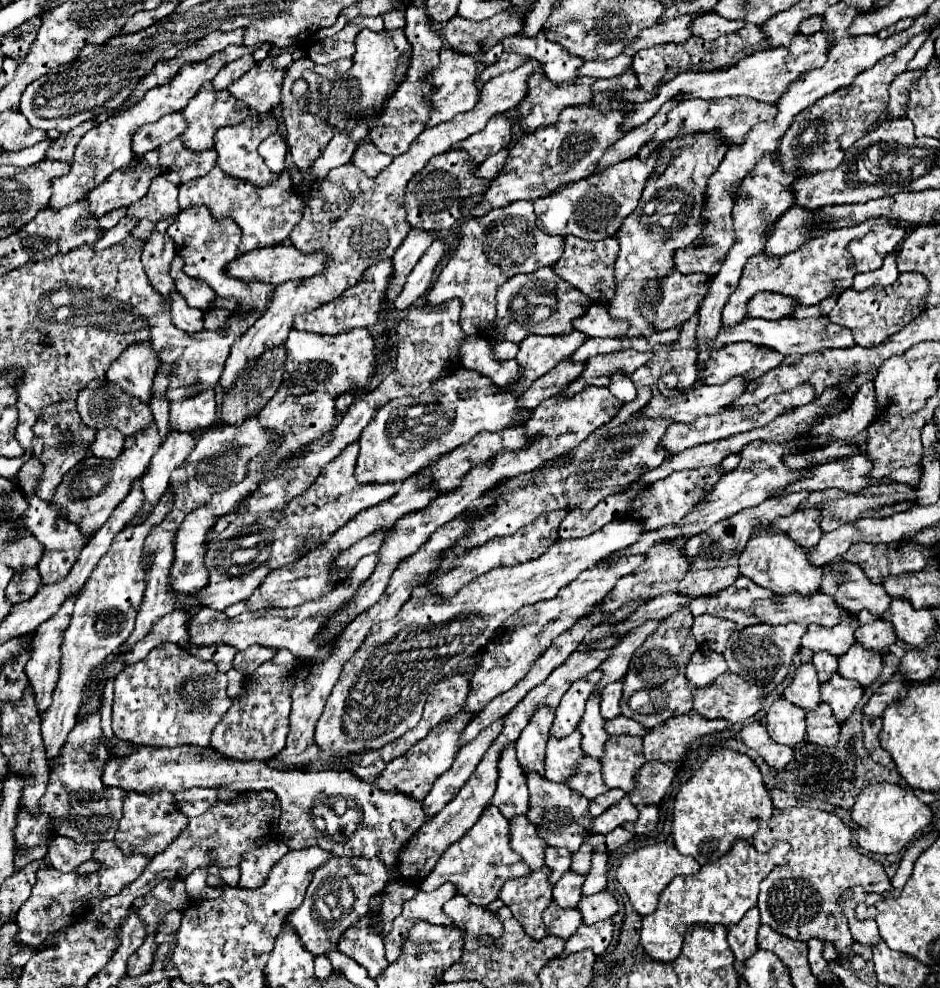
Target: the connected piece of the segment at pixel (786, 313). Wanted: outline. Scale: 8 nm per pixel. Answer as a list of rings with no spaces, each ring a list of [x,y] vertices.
[[[761,292],[749,300],[749,316],[765,320],[781,320],[795,314],[797,302],[787,296],[777,296],[773,292]]]

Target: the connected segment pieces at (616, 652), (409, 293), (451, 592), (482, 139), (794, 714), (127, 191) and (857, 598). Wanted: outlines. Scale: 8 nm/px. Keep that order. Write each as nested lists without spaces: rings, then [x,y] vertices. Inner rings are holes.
[[[657,620],[645,622],[641,628],[637,628],[637,632],[629,632],[629,636],[625,636],[625,640],[621,640],[621,644],[617,644],[617,646],[611,650],[609,658],[601,664],[603,676],[601,676],[599,684],[595,686],[593,694],[599,696],[601,690],[603,690],[607,684],[617,682],[617,680],[621,680],[621,678],[625,676],[633,652],[645,642],[645,638],[647,638],[649,634],[653,634],[653,632],[659,628],[659,624],[661,624],[661,622],[657,622]]]
[[[435,240],[427,252],[421,256],[421,260],[417,262],[417,266],[413,268],[413,272],[409,274],[403,292],[399,294],[399,298],[395,300],[395,308],[397,310],[405,310],[409,308],[417,298],[421,298],[427,288],[431,286],[431,278],[435,272],[435,266],[439,264],[439,260],[447,254],[447,250],[443,248],[441,240]]]
[[[565,510],[549,512],[545,516],[539,516],[529,526],[525,526],[523,530],[519,530],[519,532],[515,532],[511,536],[493,538],[493,540],[489,540],[489,544],[483,544],[481,548],[469,550],[465,556],[459,558],[459,566],[457,568],[453,568],[449,572],[443,572],[443,574],[437,574],[427,584],[427,588],[435,588],[437,590],[437,596],[449,598],[449,596],[455,596],[461,590],[461,586],[465,586],[469,580],[473,580],[473,578],[477,578],[477,576],[493,570],[497,566],[515,566],[515,564],[523,564],[523,562],[529,562],[529,560],[539,558],[559,538],[557,536],[557,528],[559,528],[559,524],[561,524],[563,518],[565,518]],[[553,530],[555,530],[555,540],[553,540]]]
[[[497,114],[489,120],[485,130],[469,136],[467,140],[451,146],[449,150],[465,150],[471,162],[481,164],[481,160],[485,160],[487,156],[507,148],[509,140],[511,140],[511,120],[505,114]]]
[[[785,698],[775,700],[775,704],[767,712],[767,730],[771,738],[779,744],[795,748],[805,742],[805,712],[795,704],[789,704]]]
[[[153,150],[144,156],[135,156],[129,166],[119,168],[101,186],[91,190],[85,200],[89,202],[89,214],[99,218],[109,212],[109,208],[129,206],[141,200],[153,178],[161,174],[158,152]]]
[[[833,560],[823,566],[825,580],[821,592],[835,598],[839,606],[857,614],[861,610],[869,610],[873,616],[883,618],[883,614],[891,606],[891,598],[881,584],[873,584],[861,568],[849,564],[847,560]]]

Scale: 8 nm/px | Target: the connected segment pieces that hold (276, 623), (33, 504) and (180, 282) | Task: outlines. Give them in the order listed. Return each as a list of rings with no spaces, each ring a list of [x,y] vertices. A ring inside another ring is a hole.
[[[365,556],[359,560],[357,568],[353,568],[353,584],[349,584],[349,588],[333,588],[333,592],[329,592],[321,600],[309,600],[297,608],[267,608],[267,610],[257,610],[257,612],[243,612],[241,616],[235,616],[235,618],[227,618],[225,612],[201,608],[187,624],[189,644],[193,644],[193,646],[227,644],[237,650],[245,650],[247,646],[259,644],[259,646],[267,646],[267,648],[275,648],[275,650],[287,648],[295,656],[311,660],[311,662],[323,660],[325,656],[329,656],[331,644],[329,644],[329,648],[313,648],[313,636],[317,632],[321,632],[321,624],[337,608],[341,608],[341,604],[345,604],[345,600],[349,600],[349,596],[353,596],[353,592],[361,584],[361,580],[369,578],[369,574],[373,572],[373,568],[377,564],[377,560],[373,560],[373,558],[375,556]]]
[[[25,496],[25,500],[29,502],[29,508],[25,510],[25,514],[21,518],[21,528],[25,528],[31,536],[35,536],[39,540],[39,544],[43,546],[43,556],[37,564],[43,584],[55,584],[69,574],[69,570],[77,562],[77,556],[81,554],[81,548],[85,548],[85,544],[89,542],[91,534],[83,534],[79,530],[79,526],[69,522],[55,504],[45,504],[37,496]]]
[[[175,256],[171,262],[171,278],[175,280],[177,292],[187,300],[187,304],[193,308],[199,308],[203,312],[211,310],[211,304],[215,300],[215,292],[207,286],[201,284],[201,280],[193,280],[183,272],[183,260],[181,256]]]

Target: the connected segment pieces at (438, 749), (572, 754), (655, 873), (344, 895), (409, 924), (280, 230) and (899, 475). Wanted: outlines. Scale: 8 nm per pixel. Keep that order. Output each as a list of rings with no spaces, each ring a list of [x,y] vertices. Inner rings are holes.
[[[461,710],[451,720],[441,722],[423,740],[419,740],[405,756],[389,762],[383,776],[377,778],[375,784],[379,784],[381,790],[399,790],[399,792],[405,792],[407,796],[413,796],[415,800],[423,800],[429,794],[429,790],[433,788],[433,782],[451,768],[451,764],[453,764],[453,760],[461,748],[459,746],[461,732],[469,724],[469,720],[473,720],[473,716],[475,716],[473,712]]]
[[[581,732],[565,738],[549,738],[545,758],[545,778],[551,782],[567,782],[575,774],[577,764],[585,758],[581,750]]]
[[[659,842],[659,844],[651,844],[651,846],[643,846],[639,850],[635,850],[633,854],[625,856],[619,870],[617,870],[617,880],[619,884],[625,888],[633,908],[637,914],[647,916],[653,914],[657,910],[657,902],[661,892],[665,890],[665,886],[675,878],[675,876],[689,876],[689,874],[697,874],[699,872],[699,864],[691,858],[691,856],[683,856],[677,852],[677,848],[673,848],[673,844],[669,842]]]
[[[333,858],[315,872],[303,904],[289,914],[289,926],[301,938],[301,944],[313,956],[337,950],[345,928],[357,924],[367,912],[371,898],[389,882],[387,868],[377,858]]]
[[[443,884],[441,888],[437,888],[435,892],[421,892],[417,890],[417,896],[409,902],[405,902],[401,916],[393,922],[393,930],[389,932],[389,936],[383,938],[385,942],[385,950],[387,950],[387,960],[395,962],[401,956],[401,942],[407,938],[409,930],[413,928],[413,924],[417,920],[425,920],[429,924],[443,924],[443,926],[451,926],[453,920],[449,920],[449,916],[443,912],[443,904],[447,900],[451,900],[457,894],[457,890],[453,888],[453,884]]]
[[[273,132],[269,138],[261,142],[261,156],[265,158],[265,164],[269,166],[271,172],[279,172],[279,180],[271,186],[253,186],[247,180],[237,180],[233,176],[227,176],[219,166],[215,166],[207,176],[189,180],[179,186],[179,204],[181,208],[191,208],[191,206],[207,206],[215,218],[233,218],[243,236],[239,244],[239,252],[245,254],[249,252],[249,246],[273,246],[281,244],[289,238],[293,224],[297,224],[303,216],[303,200],[295,194],[291,186],[291,178],[285,172],[285,156],[289,148],[281,132]]]
[[[915,464],[915,466],[899,468],[899,470],[891,472],[891,474],[889,474],[889,480],[891,480],[891,482],[899,482],[899,484],[907,484],[907,486],[911,486],[911,488],[917,488],[921,476],[923,476],[921,464]]]

